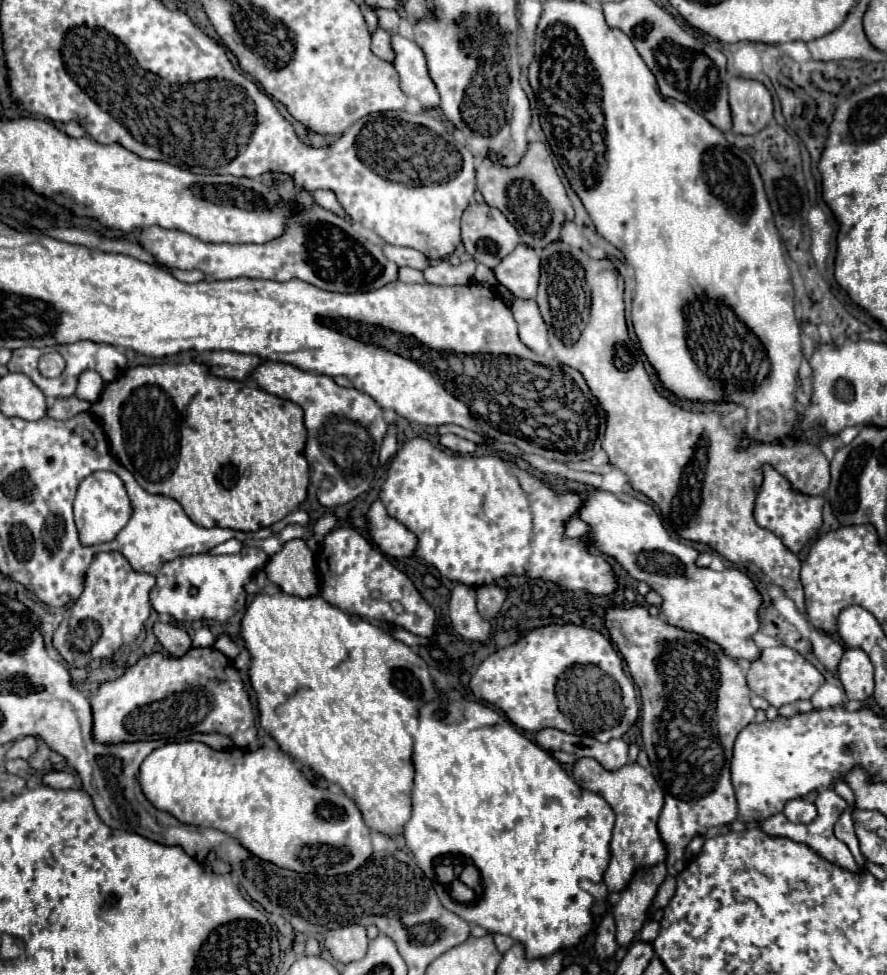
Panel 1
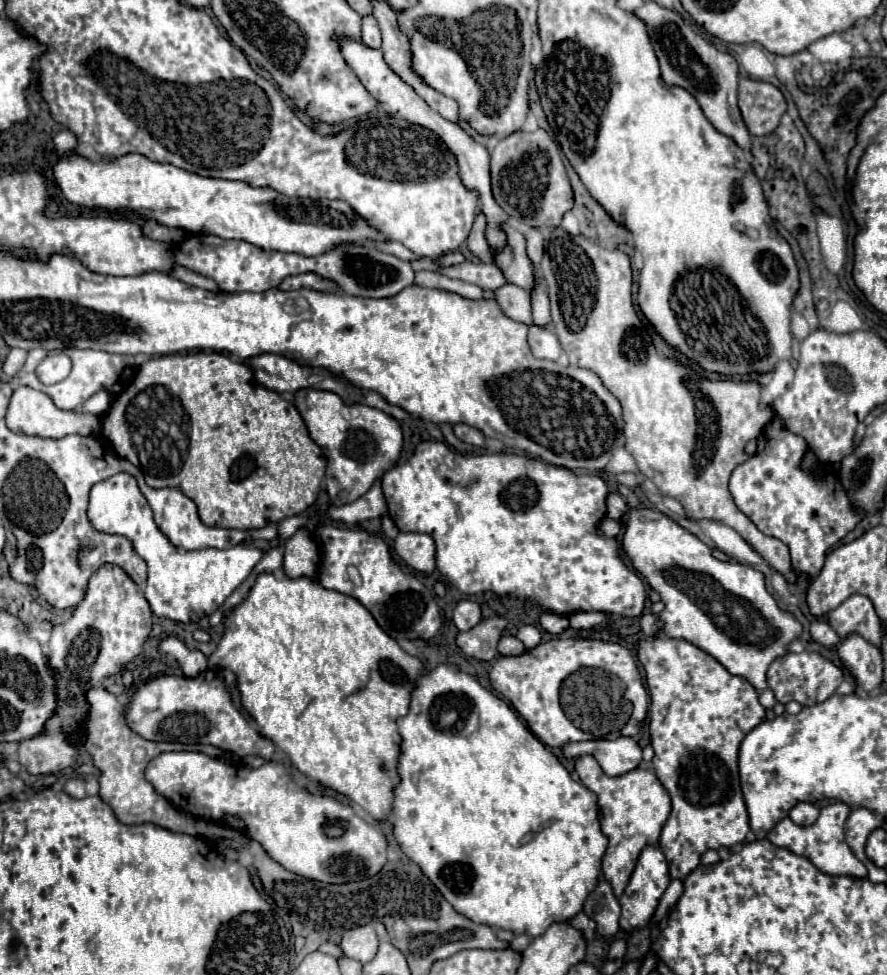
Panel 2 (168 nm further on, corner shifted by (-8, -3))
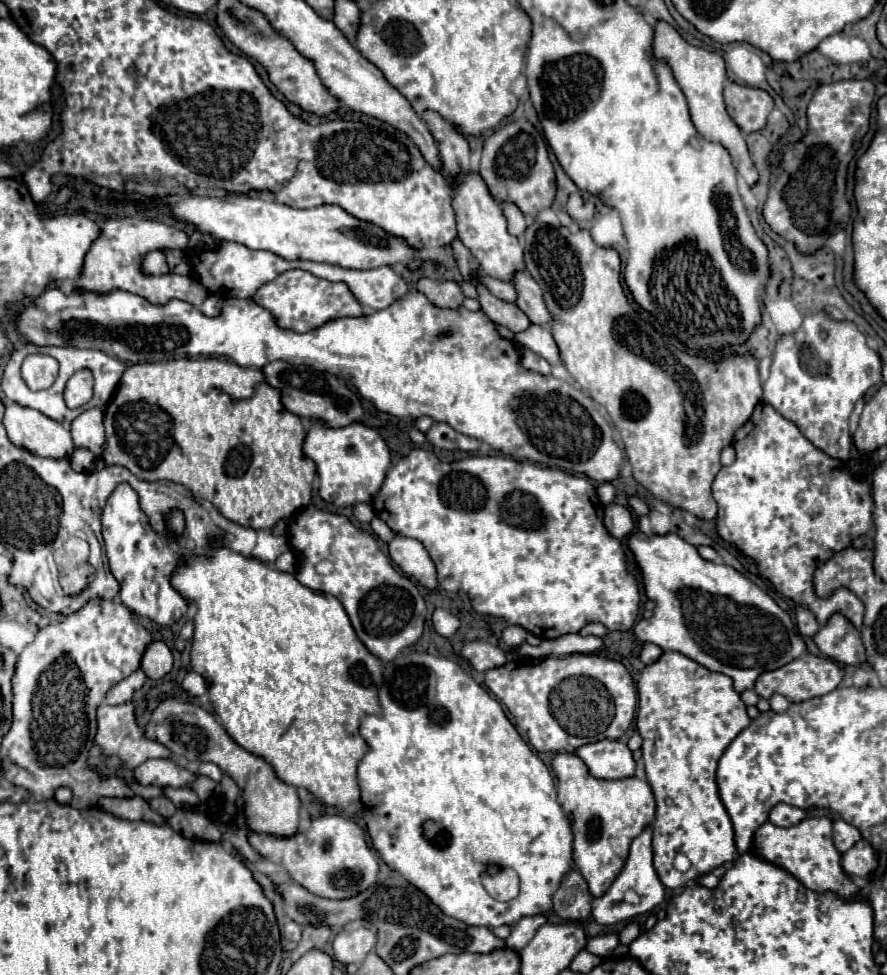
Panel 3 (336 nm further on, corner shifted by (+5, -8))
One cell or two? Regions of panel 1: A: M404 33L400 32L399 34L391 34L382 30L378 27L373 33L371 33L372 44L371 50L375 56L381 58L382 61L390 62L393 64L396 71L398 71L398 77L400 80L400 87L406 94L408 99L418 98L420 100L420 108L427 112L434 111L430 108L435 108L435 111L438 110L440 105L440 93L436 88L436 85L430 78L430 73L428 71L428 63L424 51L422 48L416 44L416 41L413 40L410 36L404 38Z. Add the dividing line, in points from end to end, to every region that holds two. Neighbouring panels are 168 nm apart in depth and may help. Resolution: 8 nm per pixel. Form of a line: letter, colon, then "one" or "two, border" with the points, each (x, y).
A: two, border (391, 34), (390, 43), (395, 54), (393, 63)

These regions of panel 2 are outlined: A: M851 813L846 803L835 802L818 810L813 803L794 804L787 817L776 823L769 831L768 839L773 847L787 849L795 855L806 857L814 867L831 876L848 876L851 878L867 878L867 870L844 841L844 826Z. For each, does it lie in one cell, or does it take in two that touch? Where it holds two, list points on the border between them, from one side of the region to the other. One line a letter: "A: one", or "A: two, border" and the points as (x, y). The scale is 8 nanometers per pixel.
A: two, border (819, 810), (815, 821), (808, 825), (797, 824), (787, 816)

